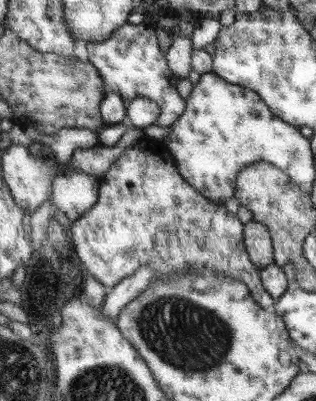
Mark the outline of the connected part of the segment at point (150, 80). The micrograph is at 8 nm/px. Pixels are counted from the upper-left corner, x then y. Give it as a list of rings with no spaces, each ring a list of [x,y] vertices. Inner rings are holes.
[[[128,22],[114,30],[105,41],[87,42],[86,50],[88,61],[96,67],[98,75],[108,88],[120,94],[126,101],[143,96],[151,98],[162,107],[156,122],[158,126],[171,126],[181,117],[187,107],[186,101],[176,90],[178,79],[172,75],[165,53],[158,46],[155,29],[149,23],[134,25]]]

